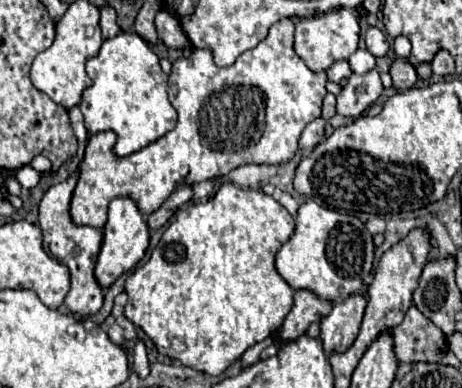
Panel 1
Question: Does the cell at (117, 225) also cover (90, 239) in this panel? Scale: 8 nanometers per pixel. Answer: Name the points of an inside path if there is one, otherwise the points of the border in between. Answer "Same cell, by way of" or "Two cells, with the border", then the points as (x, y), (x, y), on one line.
Two cells, with the border (103, 229), (102, 247), (94, 266), (94, 276), (96, 277), (96, 282), (104, 290)

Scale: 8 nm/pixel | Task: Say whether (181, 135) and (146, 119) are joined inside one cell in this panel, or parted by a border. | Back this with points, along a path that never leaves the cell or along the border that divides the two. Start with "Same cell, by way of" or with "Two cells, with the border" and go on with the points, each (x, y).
Two cells, with the border (142, 148), (155, 142), (160, 136), (164, 136), (166, 132), (170, 132), (170, 130), (176, 127), (177, 112), (170, 100)

